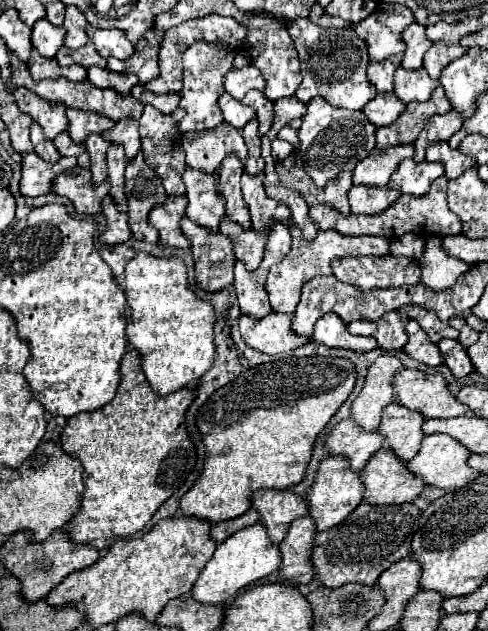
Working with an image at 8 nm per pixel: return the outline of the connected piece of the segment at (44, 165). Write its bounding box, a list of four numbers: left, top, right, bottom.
[20,154,76,196]

